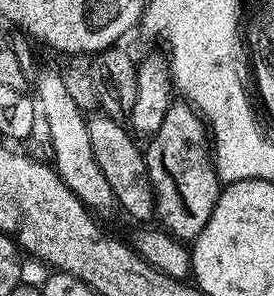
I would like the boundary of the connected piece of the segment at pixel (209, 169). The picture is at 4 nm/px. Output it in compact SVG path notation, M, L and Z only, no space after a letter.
M186 101L172 102L161 129L150 136L148 147L145 147L147 175L156 196L172 195L179 203L160 202L157 207L162 226L180 241L194 241L205 229L209 217L219 200L221 184L215 172L213 143L209 138L209 127L196 108Z

